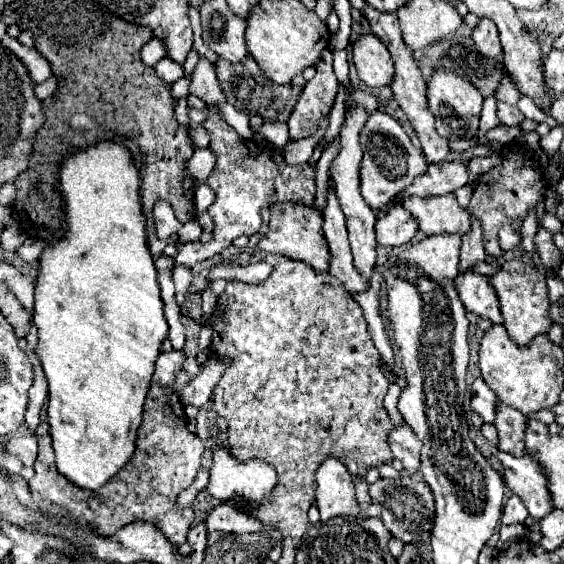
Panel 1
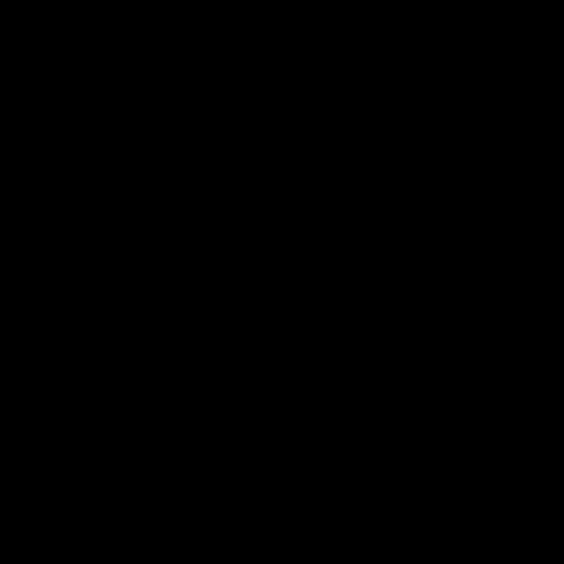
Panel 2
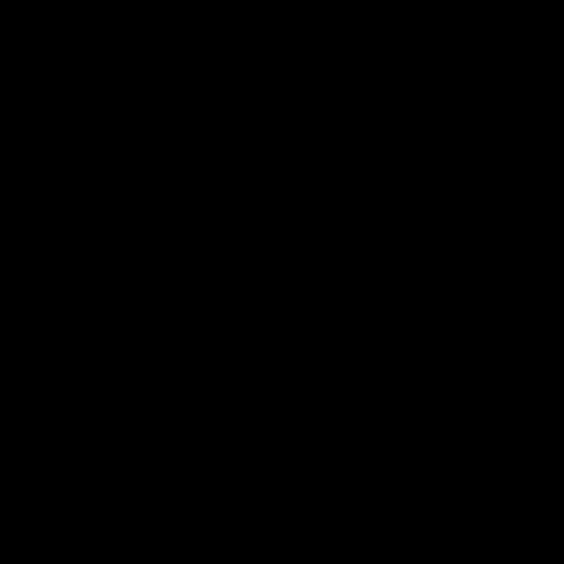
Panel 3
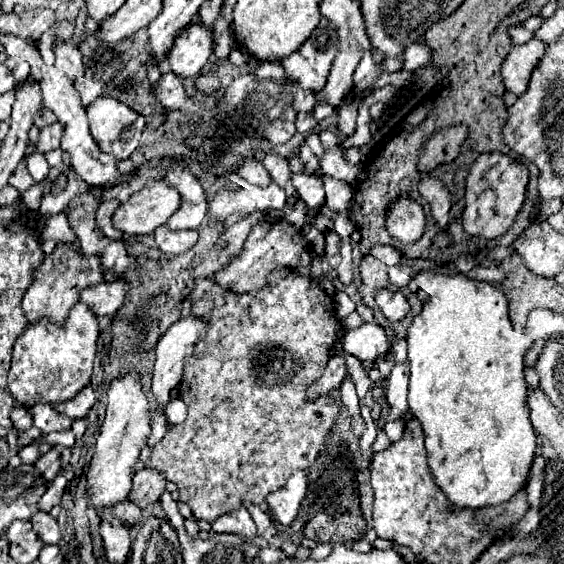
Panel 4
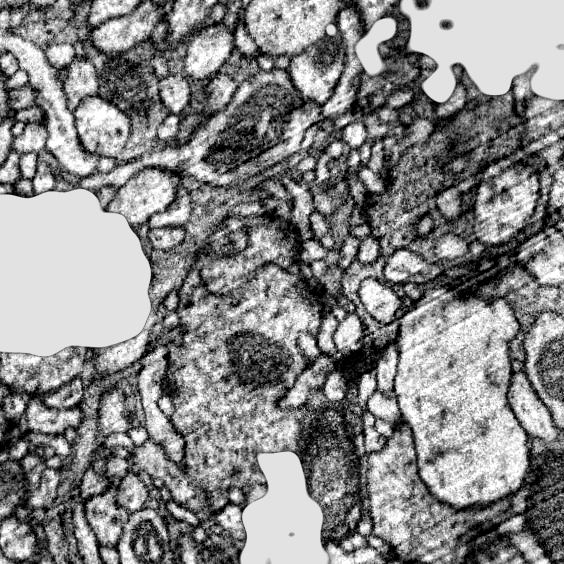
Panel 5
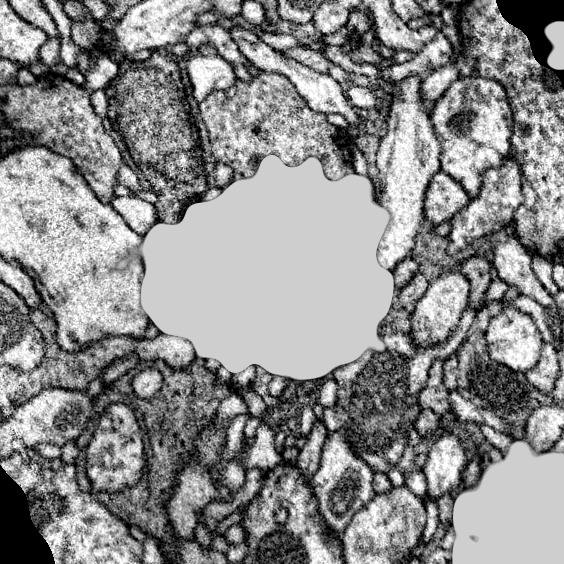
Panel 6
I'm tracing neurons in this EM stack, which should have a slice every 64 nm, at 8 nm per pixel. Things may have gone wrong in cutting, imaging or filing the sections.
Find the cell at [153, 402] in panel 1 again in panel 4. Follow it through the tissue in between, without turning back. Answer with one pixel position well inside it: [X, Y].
[408, 507]

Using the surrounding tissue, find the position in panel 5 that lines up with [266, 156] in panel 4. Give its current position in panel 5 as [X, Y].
[277, 161]

